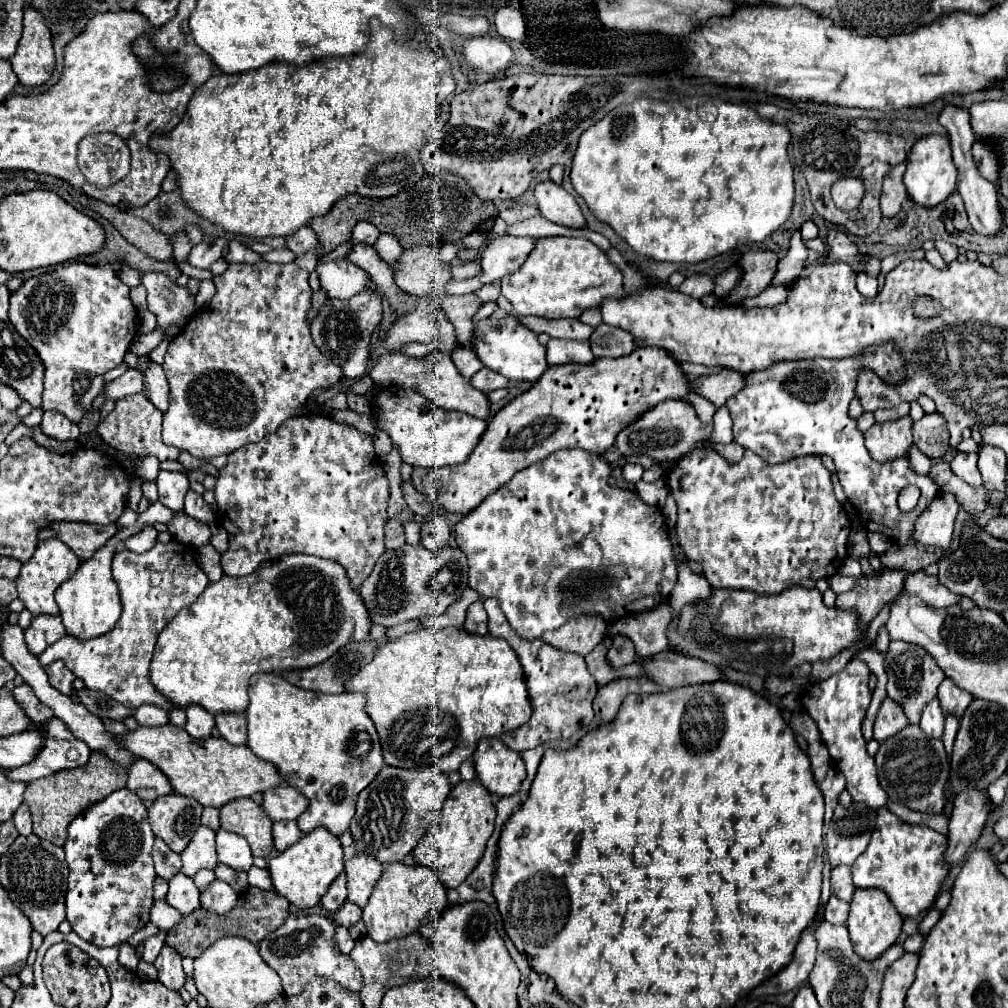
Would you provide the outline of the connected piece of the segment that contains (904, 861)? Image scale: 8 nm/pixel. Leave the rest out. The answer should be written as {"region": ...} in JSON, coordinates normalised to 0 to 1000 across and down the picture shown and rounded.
{"region":[[[875,801],[871,803],[871,814],[861,842],[845,858],[845,876],[849,882],[869,880],[877,884],[895,910],[909,910],[927,898],[940,870],[942,862],[937,856],[938,840],[940,834],[937,828],[923,820],[901,818],[883,807],[881,801]]]}

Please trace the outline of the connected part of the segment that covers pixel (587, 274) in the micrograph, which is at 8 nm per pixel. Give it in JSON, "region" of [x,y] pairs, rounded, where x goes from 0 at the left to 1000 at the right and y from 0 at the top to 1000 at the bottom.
{"region":[[[540,235],[532,239],[532,245],[512,271],[498,275],[498,293],[506,297],[518,314],[573,316],[581,307],[591,307],[601,297],[619,295],[617,269],[579,235]]]}

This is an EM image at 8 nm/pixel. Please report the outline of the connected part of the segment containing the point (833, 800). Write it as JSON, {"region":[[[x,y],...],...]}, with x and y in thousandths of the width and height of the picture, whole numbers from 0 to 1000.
{"region":[[[823,763],[819,773],[812,779],[817,789],[817,795],[819,795],[819,814],[825,813],[825,805],[831,799],[831,789],[837,785],[837,779],[839,779],[837,769],[831,763]]]}

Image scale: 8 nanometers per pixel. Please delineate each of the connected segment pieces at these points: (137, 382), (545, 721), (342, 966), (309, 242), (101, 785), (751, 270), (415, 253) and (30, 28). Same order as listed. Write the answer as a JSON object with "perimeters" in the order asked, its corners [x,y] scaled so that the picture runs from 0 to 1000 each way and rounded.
{"perimeters":[[[[127,366],[121,374],[105,382],[105,396],[121,396],[143,386],[143,370],[139,366]]],[[[482,594],[480,602],[484,606],[484,624],[488,632],[500,634],[514,650],[522,682],[524,682],[524,693],[528,697],[528,711],[524,717],[514,721],[512,725],[506,725],[504,729],[498,729],[498,735],[518,747],[524,743],[532,743],[536,737],[552,735],[552,733],[565,733],[575,723],[581,723],[589,713],[587,695],[593,686],[593,680],[589,672],[583,668],[579,652],[575,650],[563,650],[560,646],[552,646],[548,640],[540,638],[538,634],[532,634],[528,638],[520,638],[520,634],[514,634],[512,626],[508,626],[502,610],[496,604],[494,594]]],[[[286,908],[286,912],[270,924],[258,938],[260,951],[278,967],[282,987],[296,987],[302,975],[310,969],[325,969],[345,979],[347,983],[357,983],[359,967],[347,947],[341,947],[331,932],[331,916],[319,908]]],[[[306,223],[298,225],[294,231],[290,231],[290,233],[282,235],[282,237],[284,237],[286,247],[288,247],[288,249],[292,249],[294,253],[304,251],[306,247],[313,247],[313,243],[315,243],[313,231],[312,231],[312,229],[310,229]]],[[[91,747],[87,761],[81,761],[75,765],[60,765],[58,769],[50,769],[48,773],[36,773],[36,777],[28,777],[24,795],[30,799],[30,805],[32,805],[34,826],[40,832],[46,832],[62,840],[67,830],[65,824],[71,813],[75,813],[81,805],[85,805],[85,801],[101,795],[111,785],[125,781],[125,773],[127,773],[127,763],[113,757],[105,749]]],[[[742,247],[732,259],[732,265],[736,265],[734,281],[720,293],[720,301],[730,303],[738,297],[754,293],[766,279],[770,267],[772,267],[772,253],[766,249],[750,249]]],[[[437,241],[415,243],[415,245],[399,245],[397,257],[387,261],[391,269],[391,279],[395,285],[405,289],[407,293],[427,291],[433,293],[438,289],[440,259],[437,255]]],[[[24,5],[24,31],[10,61],[20,82],[26,86],[38,86],[52,74],[52,33],[40,11],[30,5]]]]}

